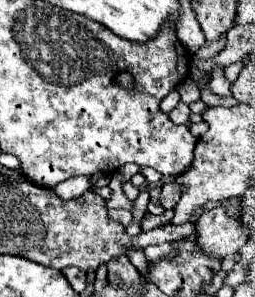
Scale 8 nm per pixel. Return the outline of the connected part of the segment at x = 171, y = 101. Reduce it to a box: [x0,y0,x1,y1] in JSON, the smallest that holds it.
[160,89,181,113]

